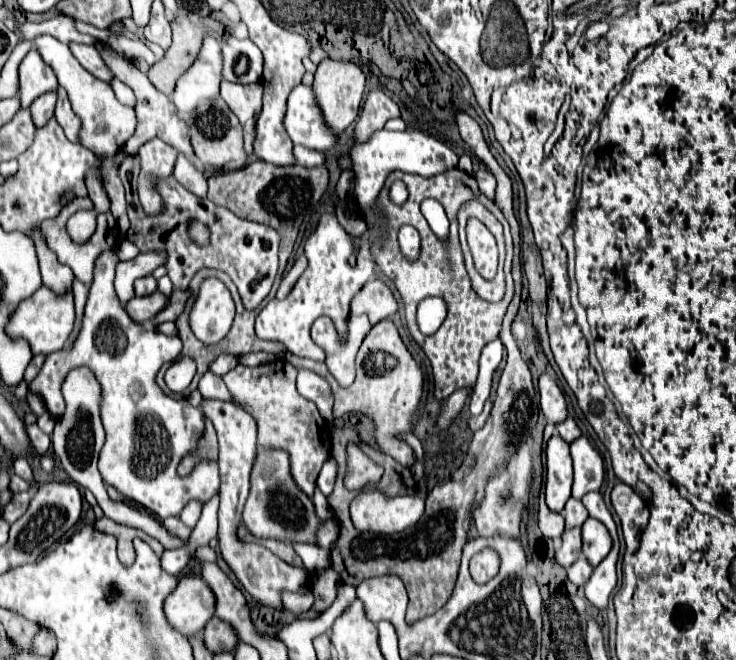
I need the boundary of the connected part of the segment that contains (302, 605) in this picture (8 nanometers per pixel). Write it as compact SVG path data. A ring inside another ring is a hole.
M283 591L283 593L281 593L281 598L287 612L293 616L294 619L296 615L309 610L314 603L312 592L307 593L307 595L303 595Z

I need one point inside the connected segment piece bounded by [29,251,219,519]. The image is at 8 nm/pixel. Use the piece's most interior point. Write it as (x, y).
(148, 433)

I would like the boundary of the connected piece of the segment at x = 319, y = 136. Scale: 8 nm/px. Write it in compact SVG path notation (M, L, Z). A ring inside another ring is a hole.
M297 85L291 91L285 127L295 145L305 145L309 149L325 151L335 147L339 141L339 135L323 119L313 89L307 85Z

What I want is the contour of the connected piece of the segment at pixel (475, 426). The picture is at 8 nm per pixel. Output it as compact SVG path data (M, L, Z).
M487 401L485 409L483 409L483 413L481 413L479 417L469 417L467 425L469 425L469 429L471 429L471 431L479 431L479 429L481 429L481 427L485 425L485 421L489 419L489 413L491 413L491 407L493 407L493 401Z

